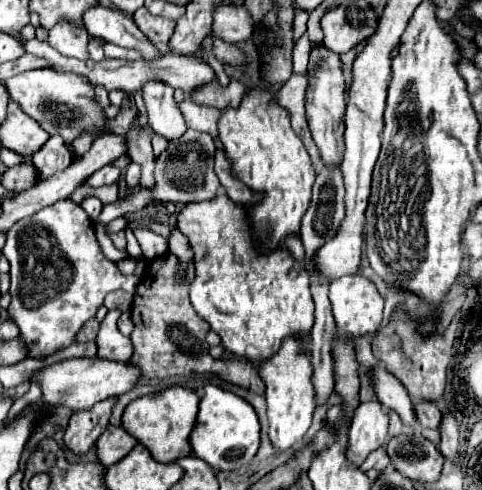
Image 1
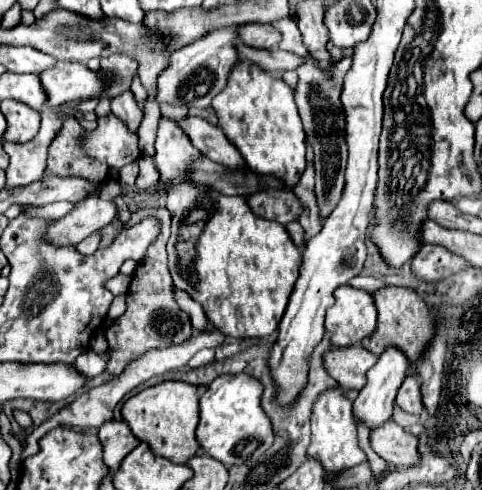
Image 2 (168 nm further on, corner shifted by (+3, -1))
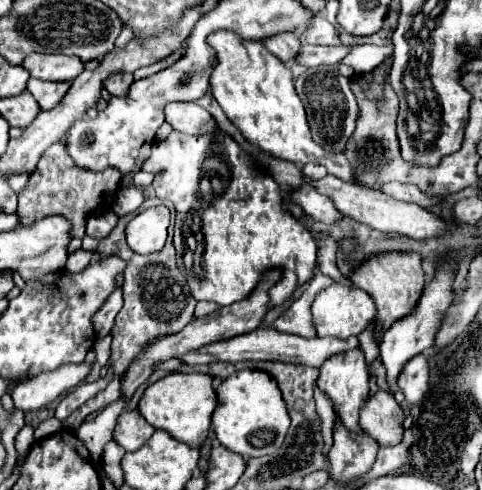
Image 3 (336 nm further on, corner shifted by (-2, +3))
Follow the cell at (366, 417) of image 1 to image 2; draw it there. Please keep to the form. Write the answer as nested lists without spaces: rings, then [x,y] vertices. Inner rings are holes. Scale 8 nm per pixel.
[[[387,348],[379,356],[379,362],[367,372],[367,386],[359,392],[357,400],[353,402],[355,424],[365,424],[369,430],[373,430],[373,428],[379,428],[381,424],[391,420],[395,396],[397,396],[397,390],[401,388],[401,382],[405,380],[407,366],[409,366],[409,360],[397,348]]]

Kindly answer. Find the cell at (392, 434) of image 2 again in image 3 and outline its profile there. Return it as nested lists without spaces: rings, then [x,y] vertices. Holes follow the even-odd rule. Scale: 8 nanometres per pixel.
[[[378,390],[366,398],[360,424],[362,430],[380,444],[398,444],[402,440],[402,422],[404,412],[386,390]]]

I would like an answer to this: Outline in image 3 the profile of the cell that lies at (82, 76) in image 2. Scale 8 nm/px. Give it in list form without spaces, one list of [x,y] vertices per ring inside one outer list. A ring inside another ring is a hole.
[[[30,78],[26,88],[32,92],[32,96],[36,98],[42,110],[50,110],[64,98],[64,94],[68,92],[68,86],[70,86],[68,82],[44,82],[38,78]]]

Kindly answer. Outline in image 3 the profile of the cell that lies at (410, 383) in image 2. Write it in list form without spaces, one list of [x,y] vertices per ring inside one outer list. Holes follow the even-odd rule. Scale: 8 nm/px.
[[[424,354],[414,356],[414,360],[408,360],[406,368],[402,368],[398,376],[398,388],[404,392],[410,404],[422,400],[428,390],[428,360]]]

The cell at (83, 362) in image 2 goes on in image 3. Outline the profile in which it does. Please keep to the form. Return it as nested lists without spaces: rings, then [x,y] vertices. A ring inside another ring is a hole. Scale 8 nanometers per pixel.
[[[64,364],[54,372],[42,372],[36,378],[16,384],[12,392],[14,406],[28,412],[40,410],[42,406],[54,402],[64,392],[78,386],[90,372],[90,364]]]

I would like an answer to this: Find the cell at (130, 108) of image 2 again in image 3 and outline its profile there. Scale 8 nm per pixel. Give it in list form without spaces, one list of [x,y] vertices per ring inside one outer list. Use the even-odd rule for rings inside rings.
[[[114,72],[104,80],[104,88],[112,94],[112,96],[124,96],[130,88],[130,84],[134,82],[130,72]]]

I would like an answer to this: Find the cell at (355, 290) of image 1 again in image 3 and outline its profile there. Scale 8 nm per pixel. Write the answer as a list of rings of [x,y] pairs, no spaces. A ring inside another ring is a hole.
[[[332,284],[326,290],[320,290],[312,302],[312,324],[316,328],[316,336],[334,336],[334,338],[358,336],[374,316],[376,316],[374,300],[360,288]]]

